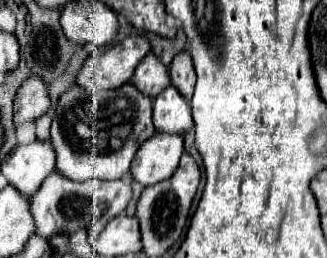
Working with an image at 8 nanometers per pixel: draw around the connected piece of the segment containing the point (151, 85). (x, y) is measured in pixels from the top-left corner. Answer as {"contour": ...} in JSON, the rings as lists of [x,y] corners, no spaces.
{"contour":[[[149,52],[137,66],[131,82],[145,94],[149,96],[157,96],[159,92],[163,92],[167,88],[167,84],[171,84],[171,76],[169,76],[169,68],[161,62],[159,56],[155,56],[153,52]]]}

